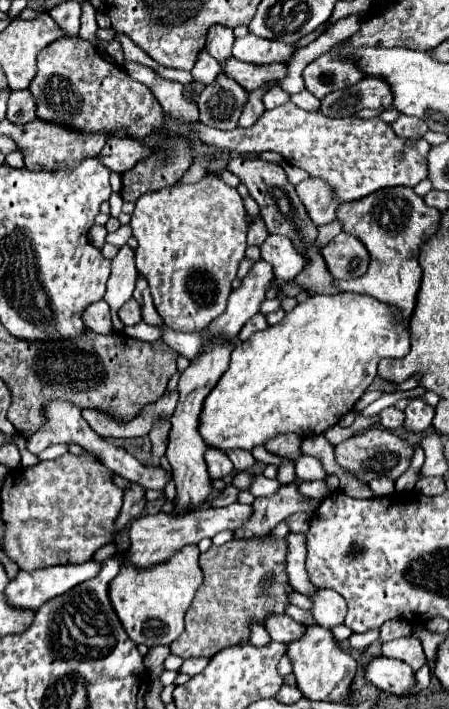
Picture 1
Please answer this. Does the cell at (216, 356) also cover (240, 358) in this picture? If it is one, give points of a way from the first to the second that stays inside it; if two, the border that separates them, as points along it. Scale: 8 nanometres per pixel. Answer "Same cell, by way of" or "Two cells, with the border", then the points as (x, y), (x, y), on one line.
Two cells, with the border (201, 434), (199, 425), (205, 399), (215, 388), (223, 373), (229, 368), (230, 356), (236, 344)

